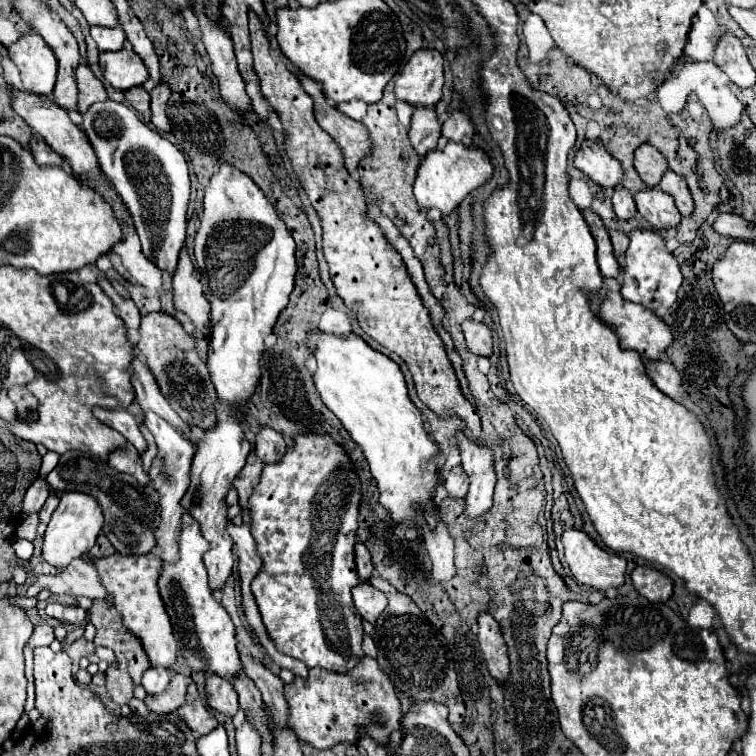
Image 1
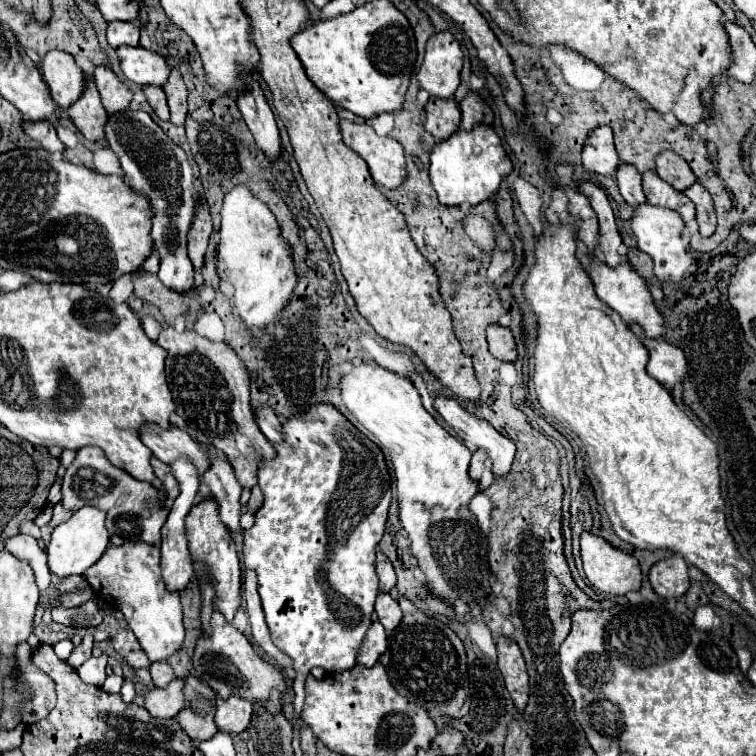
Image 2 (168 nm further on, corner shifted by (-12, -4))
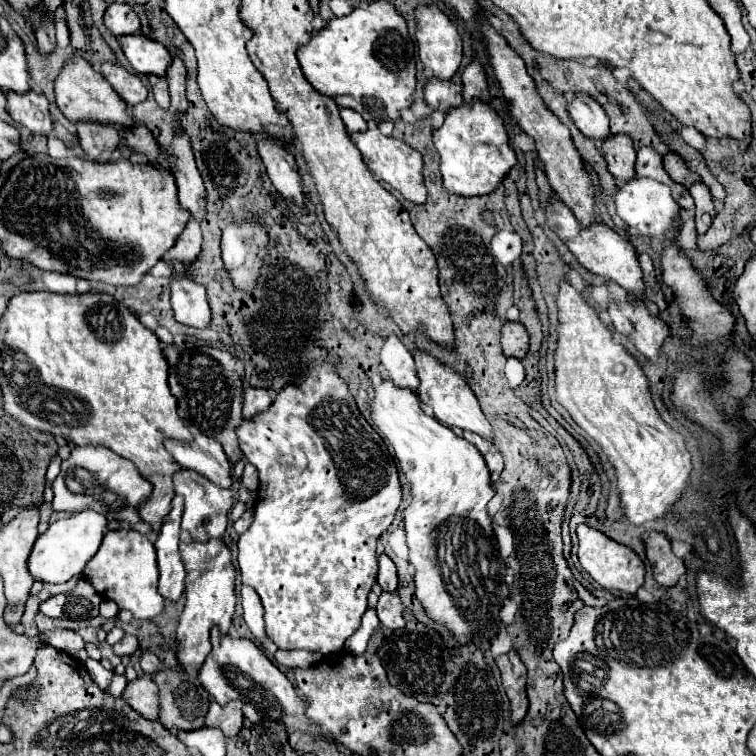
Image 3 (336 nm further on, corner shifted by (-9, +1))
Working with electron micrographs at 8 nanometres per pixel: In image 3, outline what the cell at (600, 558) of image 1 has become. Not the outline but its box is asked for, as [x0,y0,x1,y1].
[577,524,645,594]

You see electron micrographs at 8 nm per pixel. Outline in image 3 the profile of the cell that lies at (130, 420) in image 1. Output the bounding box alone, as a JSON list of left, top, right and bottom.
[165,434,233,488]

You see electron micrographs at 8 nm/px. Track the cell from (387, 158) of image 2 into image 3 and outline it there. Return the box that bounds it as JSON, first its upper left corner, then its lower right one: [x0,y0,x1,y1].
[351,128,427,204]

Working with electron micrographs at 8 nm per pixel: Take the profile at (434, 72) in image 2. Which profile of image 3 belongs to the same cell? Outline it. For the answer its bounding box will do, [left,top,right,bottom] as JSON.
[415,4,463,80]

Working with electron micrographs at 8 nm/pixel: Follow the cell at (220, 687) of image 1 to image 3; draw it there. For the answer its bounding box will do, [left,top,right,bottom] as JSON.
[205,700,243,738]

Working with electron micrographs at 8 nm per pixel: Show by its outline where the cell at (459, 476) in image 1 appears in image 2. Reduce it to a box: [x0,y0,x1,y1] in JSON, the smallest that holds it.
[468,451,494,491]

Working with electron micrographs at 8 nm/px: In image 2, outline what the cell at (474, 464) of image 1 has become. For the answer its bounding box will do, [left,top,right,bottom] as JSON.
[434,397,516,479]

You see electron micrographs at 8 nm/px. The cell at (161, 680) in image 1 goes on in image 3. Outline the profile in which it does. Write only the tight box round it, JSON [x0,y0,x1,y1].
[141,650,159,674]

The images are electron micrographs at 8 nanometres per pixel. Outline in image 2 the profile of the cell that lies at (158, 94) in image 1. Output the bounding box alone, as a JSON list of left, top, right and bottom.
[162,69,186,125]

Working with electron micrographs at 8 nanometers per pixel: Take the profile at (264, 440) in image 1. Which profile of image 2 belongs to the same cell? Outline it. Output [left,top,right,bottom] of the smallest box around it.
[256,407,284,445]

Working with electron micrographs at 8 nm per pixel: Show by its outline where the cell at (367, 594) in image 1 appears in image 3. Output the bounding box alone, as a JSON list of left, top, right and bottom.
[377,592,405,630]

